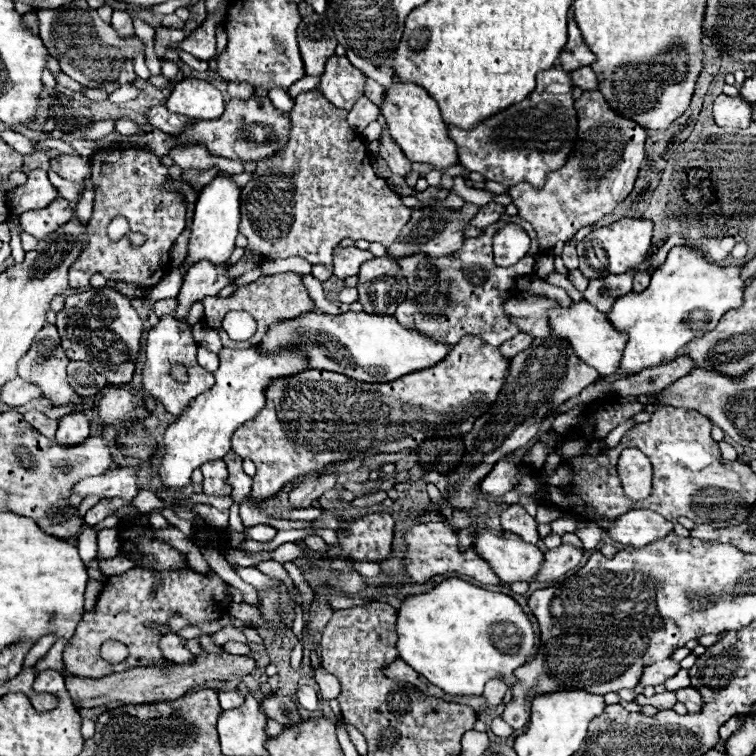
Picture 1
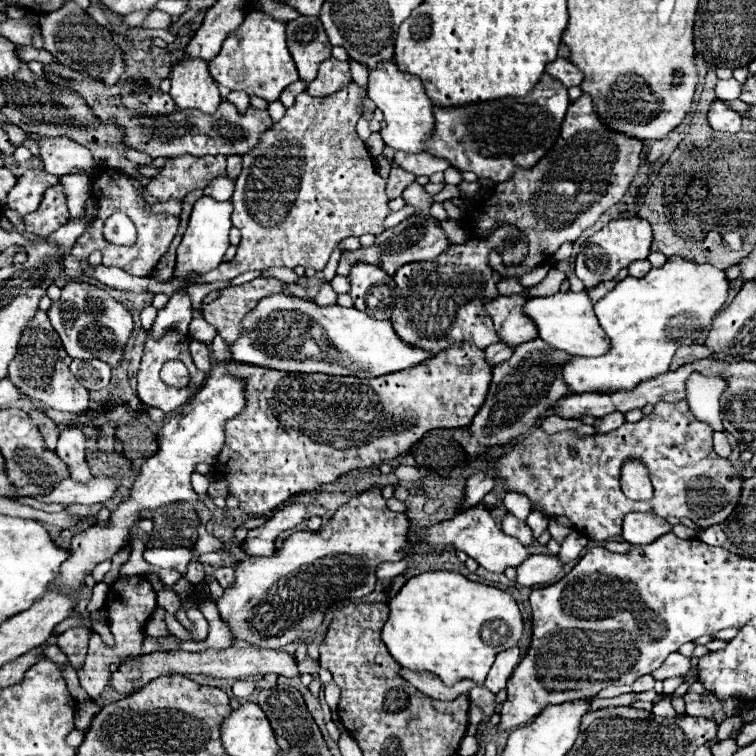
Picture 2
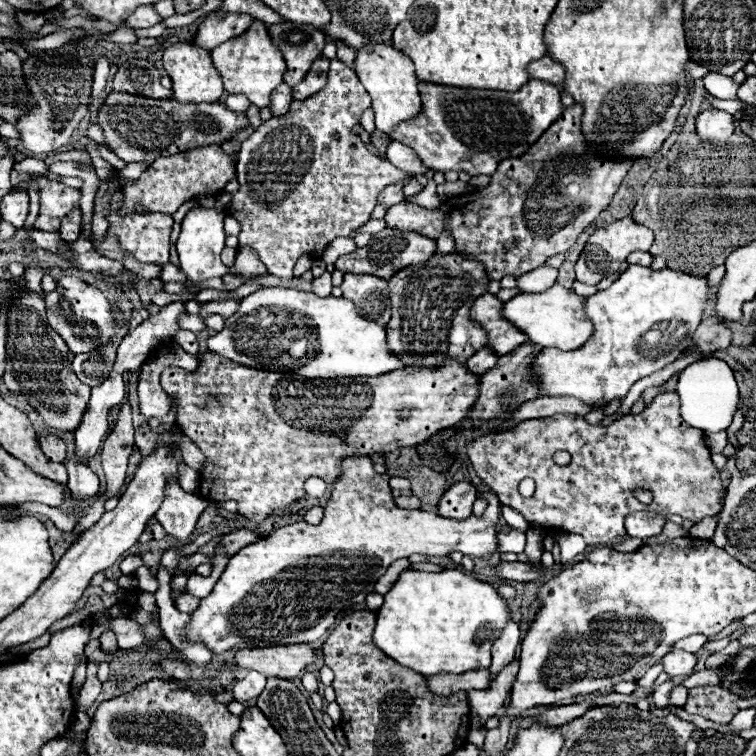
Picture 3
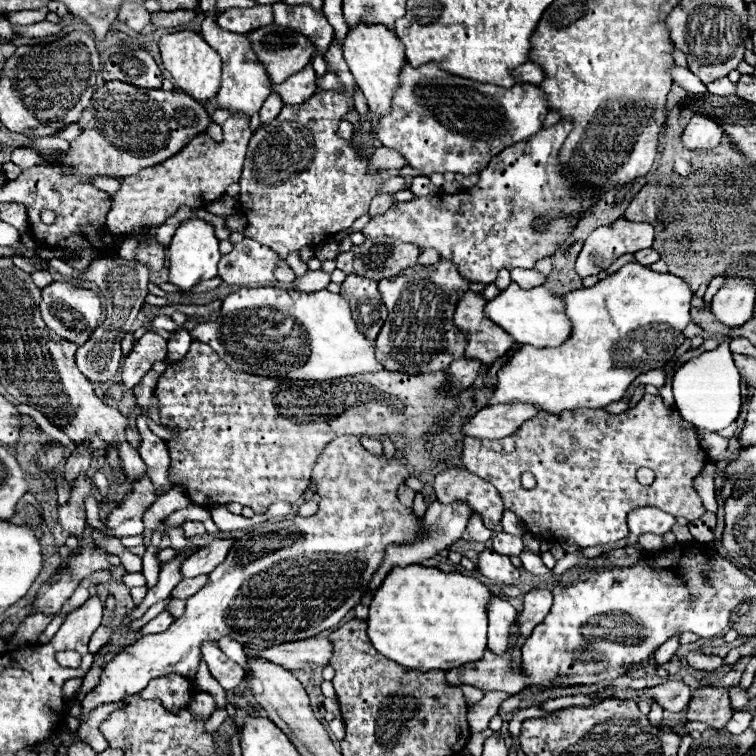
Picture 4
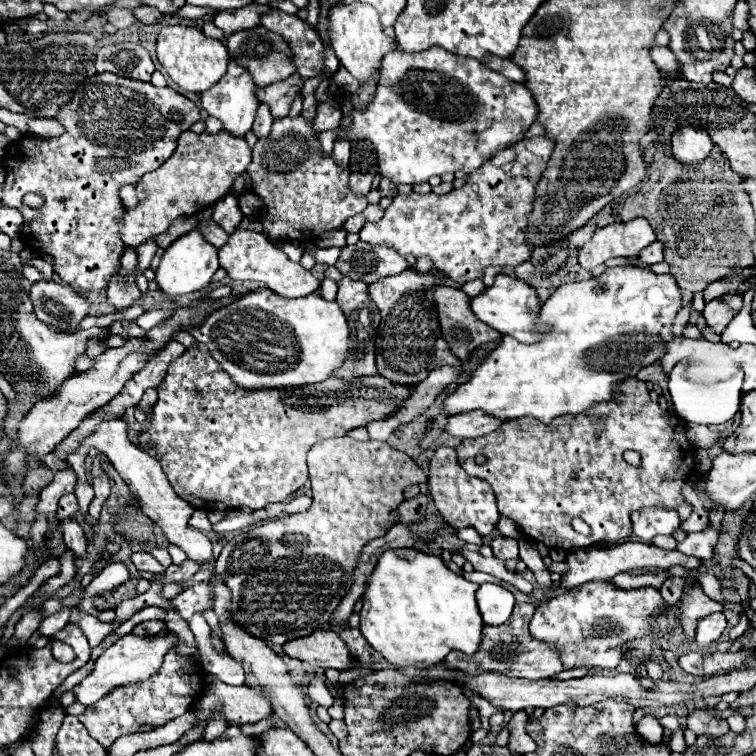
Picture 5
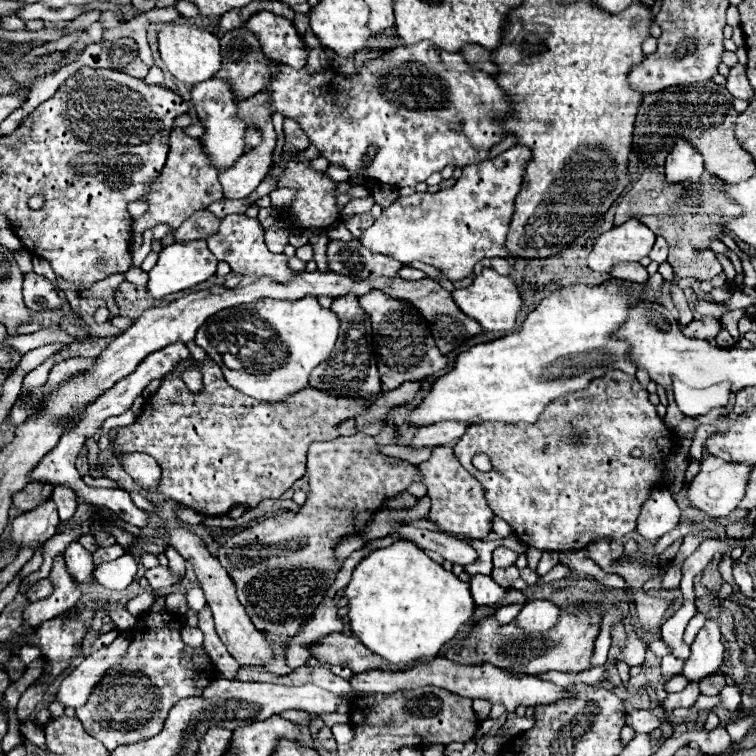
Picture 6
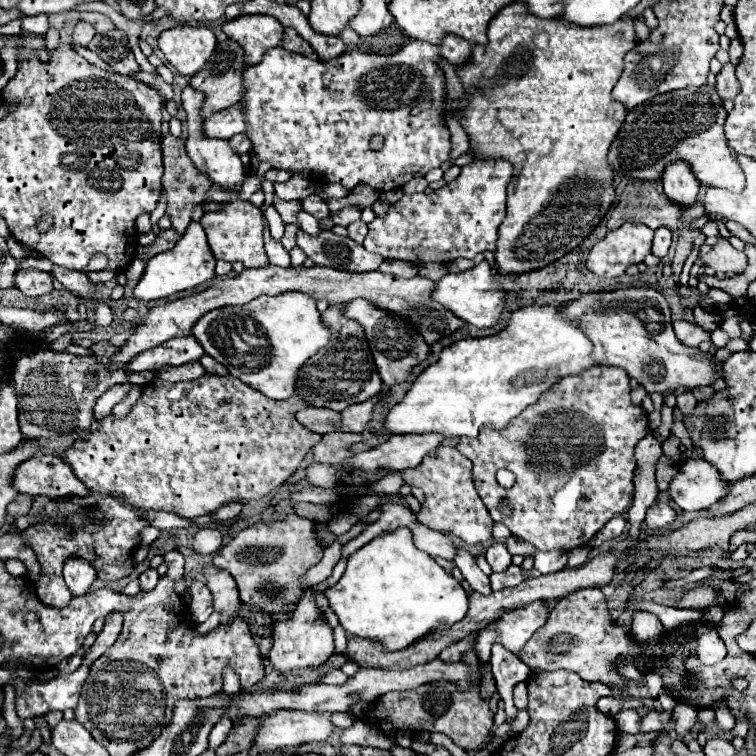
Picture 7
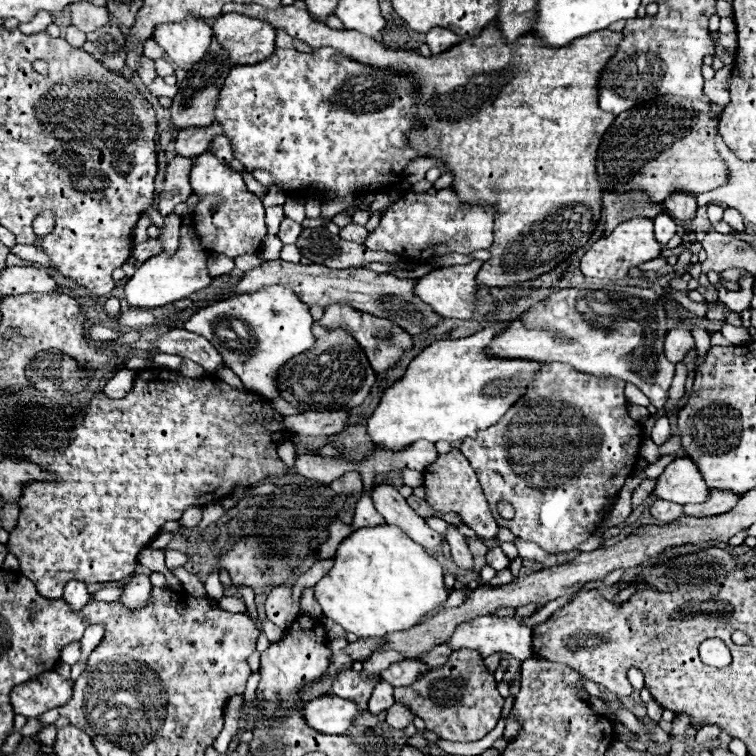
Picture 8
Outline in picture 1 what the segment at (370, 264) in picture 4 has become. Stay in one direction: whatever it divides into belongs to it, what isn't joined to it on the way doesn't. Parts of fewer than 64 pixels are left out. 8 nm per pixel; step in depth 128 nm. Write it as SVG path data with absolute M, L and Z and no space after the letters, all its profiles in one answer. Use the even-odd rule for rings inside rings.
M444 202L414 210L410 222L400 232L402 236L392 246L388 246L388 256L398 260L402 256L420 254L420 252L428 254L428 256L446 256L446 254L458 252L466 240L464 230L470 226L470 220L478 214L478 210L480 210L480 206L476 206L476 204L464 204L460 210L450 210ZM334 246L332 250L334 262L334 276L344 280L348 276L356 276L360 266L372 258L372 252L360 250L356 246Z

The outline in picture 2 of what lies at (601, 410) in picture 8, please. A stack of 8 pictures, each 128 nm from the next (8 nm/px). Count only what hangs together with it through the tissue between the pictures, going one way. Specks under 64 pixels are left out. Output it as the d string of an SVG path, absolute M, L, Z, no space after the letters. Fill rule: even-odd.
M658 402L652 414L644 416L640 422L622 424L618 430L612 430L602 436L578 438L574 430L566 430L554 436L544 434L542 428L534 428L534 432L524 438L512 452L504 454L496 460L494 472L504 480L506 490L524 492L534 512L544 512L546 516L570 518L574 526L588 536L590 540L608 540L612 536L622 534L622 518L628 512L652 512L660 518L690 518L700 528L708 528L714 524L724 522L734 510L742 490L742 476L734 470L730 460L720 458L712 448L712 434L710 426L692 418L688 410L688 402ZM626 458L640 458L650 472L650 480L654 484L654 496L648 502L632 502L620 492L620 466Z

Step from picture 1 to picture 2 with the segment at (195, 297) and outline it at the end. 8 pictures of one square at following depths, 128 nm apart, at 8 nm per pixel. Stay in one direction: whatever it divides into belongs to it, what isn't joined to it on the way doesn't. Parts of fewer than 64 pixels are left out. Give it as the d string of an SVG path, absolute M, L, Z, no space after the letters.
M180 290L170 296L166 308L158 310L158 318L150 328L150 332L154 334L154 338L164 336L168 330L178 330L186 334L188 324L190 324L190 296Z

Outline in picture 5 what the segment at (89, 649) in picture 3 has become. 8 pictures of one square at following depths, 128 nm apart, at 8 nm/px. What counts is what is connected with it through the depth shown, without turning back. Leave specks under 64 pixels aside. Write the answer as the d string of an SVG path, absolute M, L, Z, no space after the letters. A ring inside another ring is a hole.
M138 552L138 554L132 554L130 560L132 560L132 564L134 564L138 570L144 570L144 572L152 572L152 574L164 574L164 572L166 572L166 568L160 566L160 562L154 560L150 554ZM76 608L72 610L72 618L74 618L76 622L80 622L80 628L84 630L84 634L86 634L88 643L92 648L96 648L108 634L112 634L112 632L122 624L122 622L118 622L118 620L102 622L102 620L98 620L98 618L94 618L94 616L86 616L86 614L78 616L78 610L76 610Z

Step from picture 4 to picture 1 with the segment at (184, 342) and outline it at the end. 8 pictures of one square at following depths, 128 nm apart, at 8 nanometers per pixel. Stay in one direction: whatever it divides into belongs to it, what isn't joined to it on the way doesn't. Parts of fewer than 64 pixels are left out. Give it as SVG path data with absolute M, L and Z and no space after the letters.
M202 346L198 348L198 362L200 362L202 368L206 368L206 370L210 370L210 372L216 372L218 366L220 366L218 354L214 354L214 352L210 352L210 350L202 348Z

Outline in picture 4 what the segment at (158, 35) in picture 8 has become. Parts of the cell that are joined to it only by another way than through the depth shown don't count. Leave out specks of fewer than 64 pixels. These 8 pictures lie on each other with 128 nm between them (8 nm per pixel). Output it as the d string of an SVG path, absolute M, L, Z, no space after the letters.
M174 32L168 36L162 36L160 40L160 54L162 54L162 64L164 68L172 74L174 84L184 90L186 94L190 94L192 98L204 102L210 100L218 94L220 88L220 56L204 42L202 36L194 34L194 32Z

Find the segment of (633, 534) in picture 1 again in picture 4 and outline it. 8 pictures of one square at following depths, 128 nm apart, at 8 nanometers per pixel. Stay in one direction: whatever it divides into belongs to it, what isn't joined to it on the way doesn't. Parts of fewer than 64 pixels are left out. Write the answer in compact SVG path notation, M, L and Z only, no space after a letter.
M638 508L628 514L628 528L634 536L666 534L676 524L676 518L658 508Z

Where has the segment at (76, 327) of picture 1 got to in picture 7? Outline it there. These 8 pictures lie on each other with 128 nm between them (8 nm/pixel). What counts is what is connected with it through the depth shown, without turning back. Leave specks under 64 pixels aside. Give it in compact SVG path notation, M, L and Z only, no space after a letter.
M16 272L16 288L26 298L40 298L52 292L52 276L48 272Z

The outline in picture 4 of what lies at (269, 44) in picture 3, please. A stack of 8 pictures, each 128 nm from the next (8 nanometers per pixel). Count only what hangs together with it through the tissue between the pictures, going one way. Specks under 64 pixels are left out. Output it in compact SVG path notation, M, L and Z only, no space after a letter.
M212 10L206 12L206 18L202 22L202 38L218 52L222 58L222 84L216 94L218 106L228 108L232 114L244 112L252 116L262 108L262 102L272 92L272 82L268 82L268 74L260 60L256 58L256 52L252 50L252 42L248 42L246 34L234 34L228 30L222 30L216 26L216 14Z

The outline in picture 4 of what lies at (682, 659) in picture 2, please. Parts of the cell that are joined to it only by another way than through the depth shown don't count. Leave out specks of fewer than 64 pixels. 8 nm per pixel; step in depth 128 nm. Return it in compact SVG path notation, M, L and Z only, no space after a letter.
M688 652L684 658L686 658L688 666L704 670L704 672L714 672L714 670L718 670L718 668L724 666L722 658L718 658L718 656L706 656L702 652Z

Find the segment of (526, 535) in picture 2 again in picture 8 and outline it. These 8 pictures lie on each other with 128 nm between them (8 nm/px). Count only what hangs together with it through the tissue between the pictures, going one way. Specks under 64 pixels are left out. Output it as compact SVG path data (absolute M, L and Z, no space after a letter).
M494 546L494 548L488 550L488 554L486 554L486 562L488 562L488 566L492 566L494 570L504 570L504 568L510 566L510 560L506 558L506 554L502 552L500 546Z

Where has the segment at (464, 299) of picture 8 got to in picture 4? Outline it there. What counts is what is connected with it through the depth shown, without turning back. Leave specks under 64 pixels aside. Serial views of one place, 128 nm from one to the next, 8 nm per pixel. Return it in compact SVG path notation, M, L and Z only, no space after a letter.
M512 282L506 290L502 290L500 296L488 302L488 306L484 308L484 314L494 324L504 328L518 344L530 344L536 348L548 348L548 346L556 348L556 346L562 346L572 334L572 322L566 316L562 296L552 294L544 286L522 290L518 284Z

